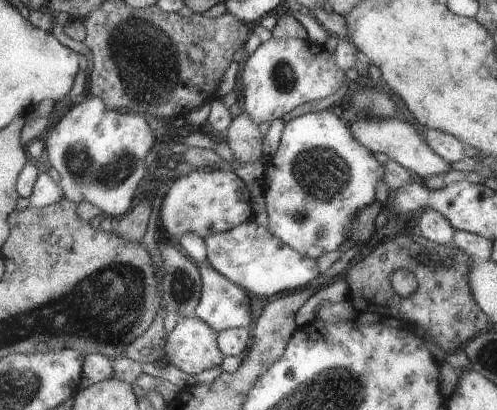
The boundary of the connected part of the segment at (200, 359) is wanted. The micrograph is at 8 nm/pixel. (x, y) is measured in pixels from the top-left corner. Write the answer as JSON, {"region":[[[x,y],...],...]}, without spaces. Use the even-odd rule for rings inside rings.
{"region":[[[195,315],[181,318],[176,327],[168,331],[164,350],[169,363],[192,375],[221,365],[225,356],[219,346],[219,333]]]}

